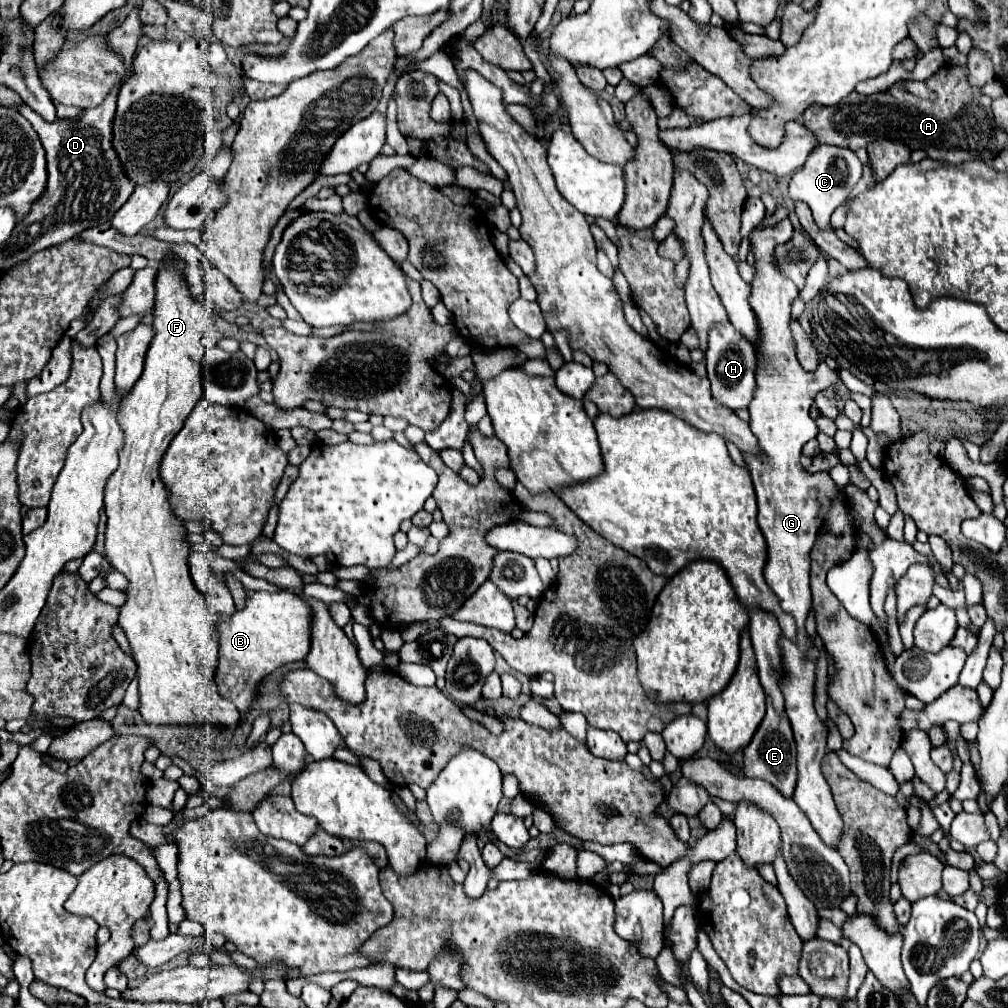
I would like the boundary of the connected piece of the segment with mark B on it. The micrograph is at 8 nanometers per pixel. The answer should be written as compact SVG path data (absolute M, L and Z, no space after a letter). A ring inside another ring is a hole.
M251 591L243 609L219 623L219 667L217 687L241 713L251 707L255 685L273 669L289 661L301 661L309 653L309 607L291 591ZM235 667L235 685L227 685Z

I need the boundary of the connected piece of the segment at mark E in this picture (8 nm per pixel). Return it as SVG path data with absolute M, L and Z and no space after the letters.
M767 697L767 713L765 713L761 725L757 727L757 731L755 731L749 747L745 747L743 755L745 755L743 773L747 777L765 779L765 781L773 783L773 787L777 787L783 795L787 795L787 797L793 795L795 781L797 781L795 741L793 741L793 733L791 733L791 725L789 725L787 715L785 713L777 713L769 697Z

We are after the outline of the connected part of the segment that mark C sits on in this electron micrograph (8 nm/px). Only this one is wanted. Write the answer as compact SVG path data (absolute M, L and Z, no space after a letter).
M821 145L813 155L809 155L809 163L797 171L789 183L789 197L801 199L813 211L813 219L819 229L829 229L831 213L845 203L855 183L861 179L861 161L851 149L835 147L835 145Z

